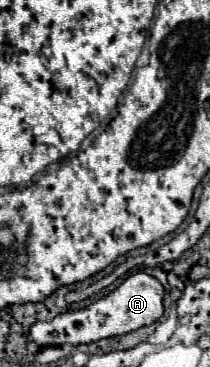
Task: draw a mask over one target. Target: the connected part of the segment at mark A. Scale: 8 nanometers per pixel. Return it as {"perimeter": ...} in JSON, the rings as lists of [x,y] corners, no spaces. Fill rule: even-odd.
{"perimeter":[[[139,270],[129,278],[125,278],[119,288],[99,298],[97,302],[87,304],[85,308],[79,310],[67,310],[49,322],[35,322],[31,326],[31,340],[41,348],[63,344],[77,346],[77,344],[91,344],[101,338],[111,338],[117,334],[127,334],[139,330],[141,326],[157,322],[163,316],[163,298],[165,298],[163,284],[157,278],[149,276],[147,272]]]}

